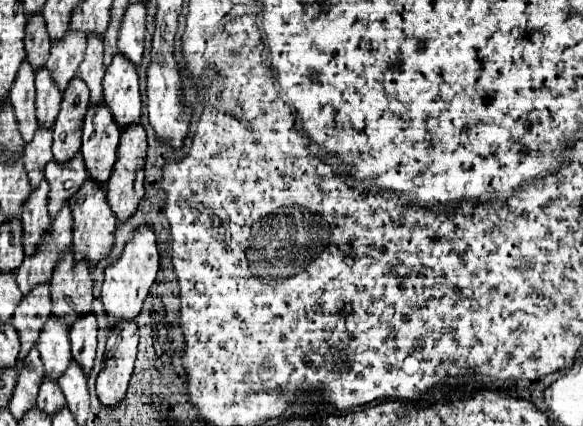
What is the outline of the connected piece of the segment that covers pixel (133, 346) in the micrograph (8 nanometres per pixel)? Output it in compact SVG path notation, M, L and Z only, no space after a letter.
M121 321L109 329L103 369L97 377L97 395L103 405L117 405L127 391L137 355L139 329L135 321Z

